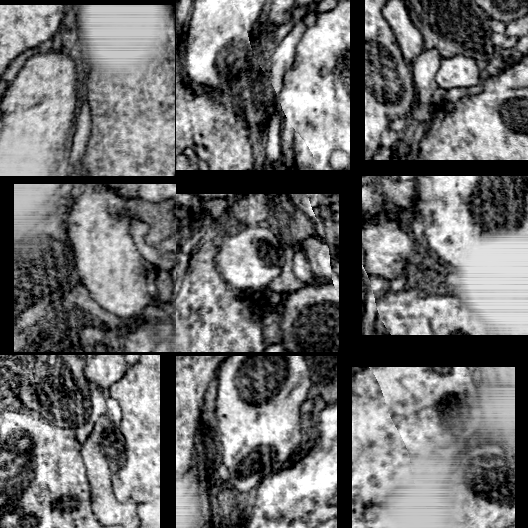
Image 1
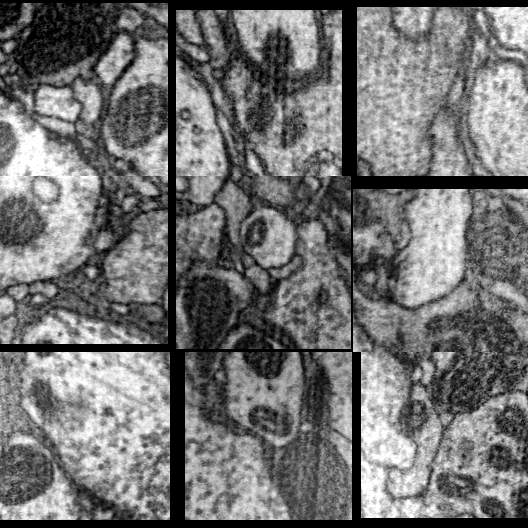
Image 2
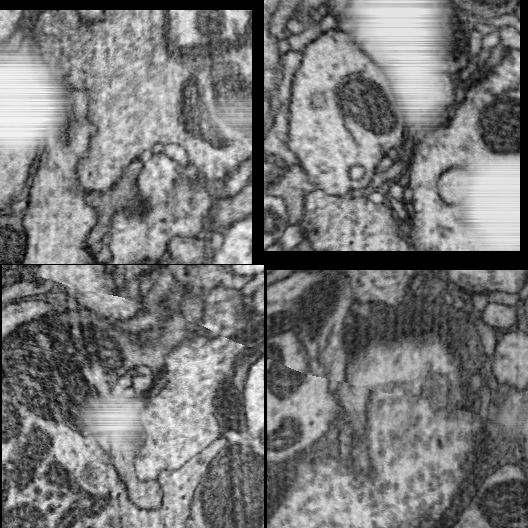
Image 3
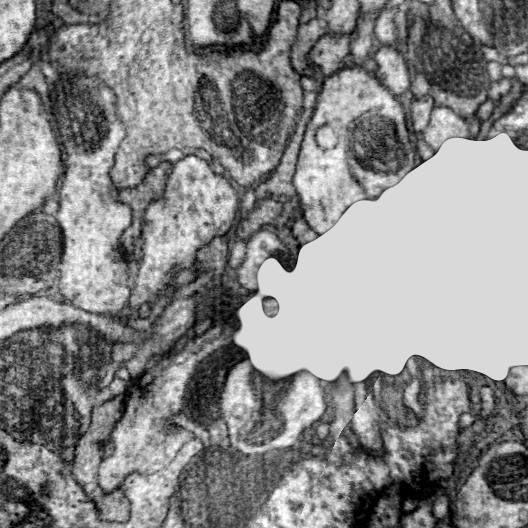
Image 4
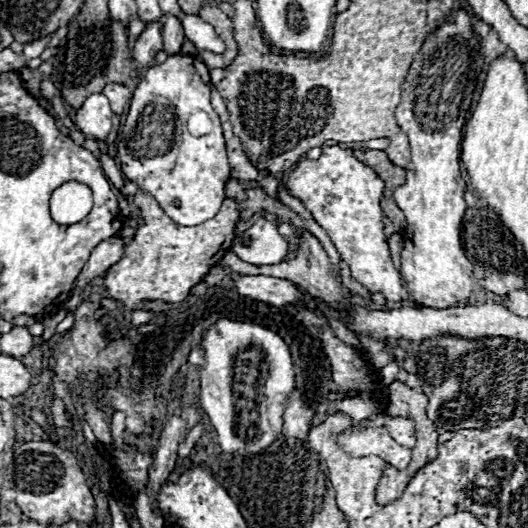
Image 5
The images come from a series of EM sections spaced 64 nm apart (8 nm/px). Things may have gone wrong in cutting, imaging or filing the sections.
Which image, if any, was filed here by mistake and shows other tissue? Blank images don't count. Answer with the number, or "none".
none

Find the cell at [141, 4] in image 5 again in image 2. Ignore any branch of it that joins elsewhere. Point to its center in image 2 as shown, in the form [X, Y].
[129, 19]

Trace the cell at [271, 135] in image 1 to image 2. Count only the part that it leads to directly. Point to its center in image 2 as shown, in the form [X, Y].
[252, 162]

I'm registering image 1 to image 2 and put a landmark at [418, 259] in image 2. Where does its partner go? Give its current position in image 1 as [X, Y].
[124, 269]

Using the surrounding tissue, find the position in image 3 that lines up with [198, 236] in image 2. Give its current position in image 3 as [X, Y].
[337, 217]

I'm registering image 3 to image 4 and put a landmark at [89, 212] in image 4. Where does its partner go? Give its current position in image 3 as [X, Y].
[56, 213]

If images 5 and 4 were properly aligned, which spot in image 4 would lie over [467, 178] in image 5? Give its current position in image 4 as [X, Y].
[55, 193]

